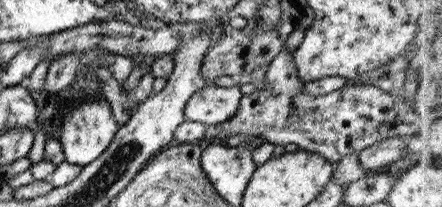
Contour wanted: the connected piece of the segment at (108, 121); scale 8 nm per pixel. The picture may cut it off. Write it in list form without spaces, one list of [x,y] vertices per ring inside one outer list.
[[[102,98],[88,100],[80,106],[65,112],[60,126],[61,149],[68,164],[86,166],[91,163],[109,144],[118,124],[113,119],[109,103]]]

